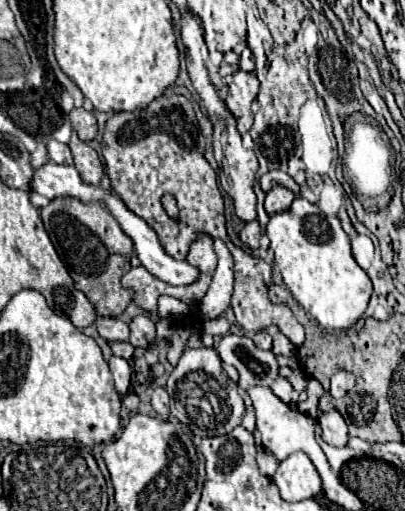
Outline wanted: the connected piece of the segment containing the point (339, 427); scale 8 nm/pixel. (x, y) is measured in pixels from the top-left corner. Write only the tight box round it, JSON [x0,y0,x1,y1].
[319,410,349,446]

